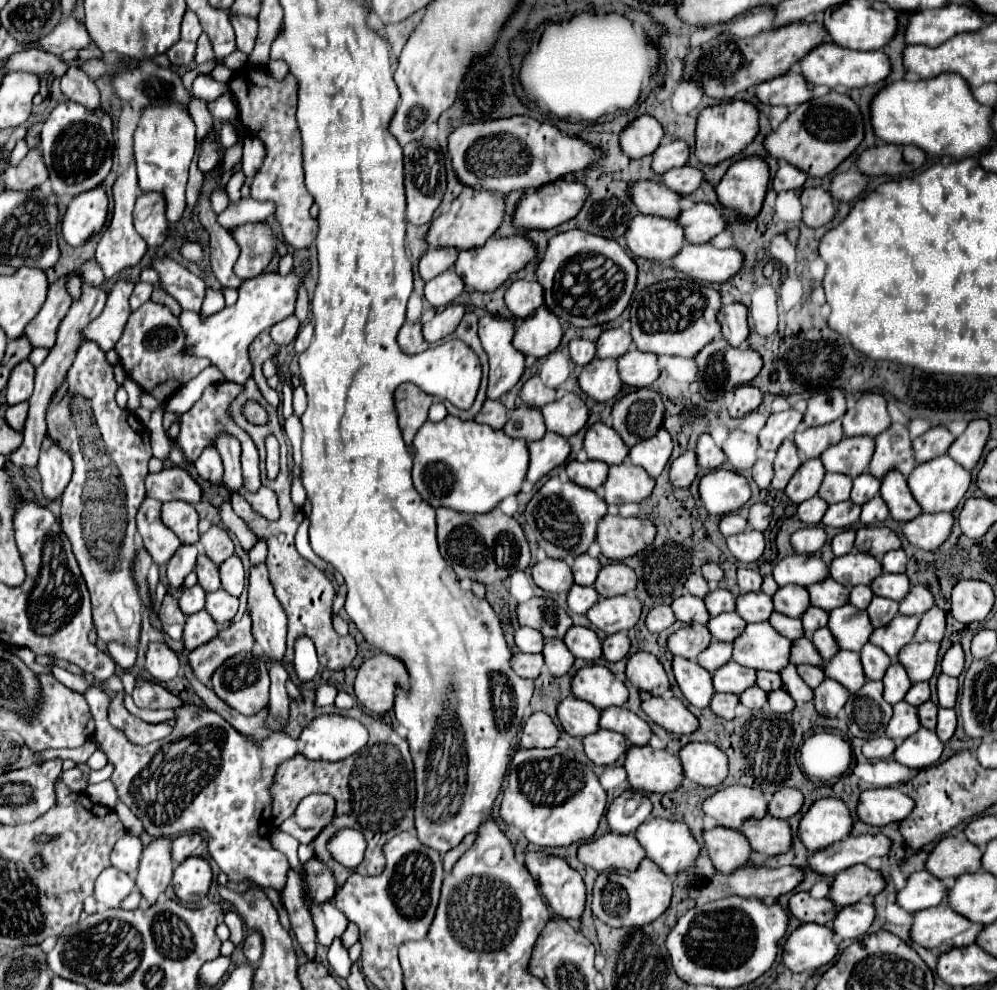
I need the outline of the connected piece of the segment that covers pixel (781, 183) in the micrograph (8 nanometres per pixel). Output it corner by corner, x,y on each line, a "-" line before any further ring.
781,161
777,175
773,179
773,189
777,193
789,191
789,189
801,189
805,181
807,181
807,175
801,169
797,169
795,165
791,165
787,161

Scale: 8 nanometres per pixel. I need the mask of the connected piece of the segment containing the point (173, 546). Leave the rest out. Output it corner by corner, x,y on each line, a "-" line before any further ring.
149,497
139,507
137,531
157,565
165,565
173,557
173,551
177,551
181,545
177,535
161,521
161,503

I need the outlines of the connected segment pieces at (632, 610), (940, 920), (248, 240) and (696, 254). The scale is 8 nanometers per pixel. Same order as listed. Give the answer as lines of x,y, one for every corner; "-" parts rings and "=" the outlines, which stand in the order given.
631,595
599,599
597,607
589,611
587,619
603,633
613,635
619,631
633,629
641,617
641,607
641,601
=
941,905
915,913
911,937
935,953
947,953
957,947
973,945
981,931
981,923
973,923
949,909
949,905
=
245,223
231,229
233,239
237,241
241,253
235,261
235,275
243,281
261,275
271,263
275,253
285,253
283,241
267,223
=
711,243
685,245
671,265
693,281
725,283
743,267
745,255
739,249
717,249

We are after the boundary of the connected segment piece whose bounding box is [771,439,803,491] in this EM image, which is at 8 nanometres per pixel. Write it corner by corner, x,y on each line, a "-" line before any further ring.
785,439
777,451
777,459
775,459
775,477
771,483
771,489
785,489
789,479
793,477
793,473
801,467
803,459
795,447
795,443
791,439

